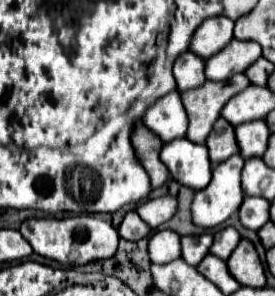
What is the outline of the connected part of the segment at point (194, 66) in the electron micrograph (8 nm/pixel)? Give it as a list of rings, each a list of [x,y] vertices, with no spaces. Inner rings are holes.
[[[185,51],[181,53],[173,63],[173,75],[177,81],[177,91],[195,89],[205,83],[205,61],[201,57],[195,57],[195,53]]]

